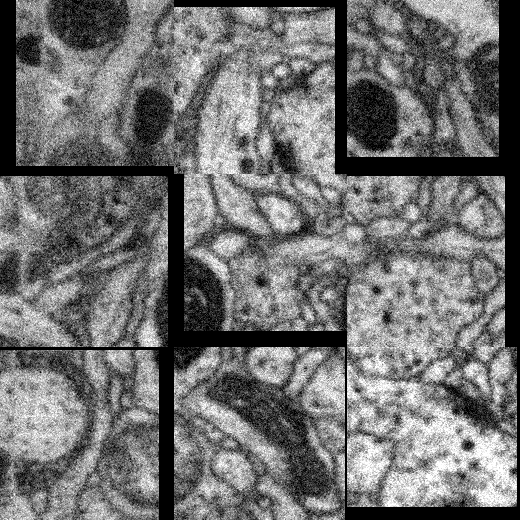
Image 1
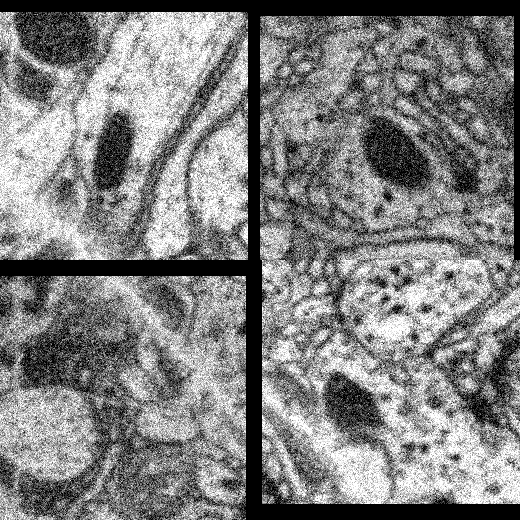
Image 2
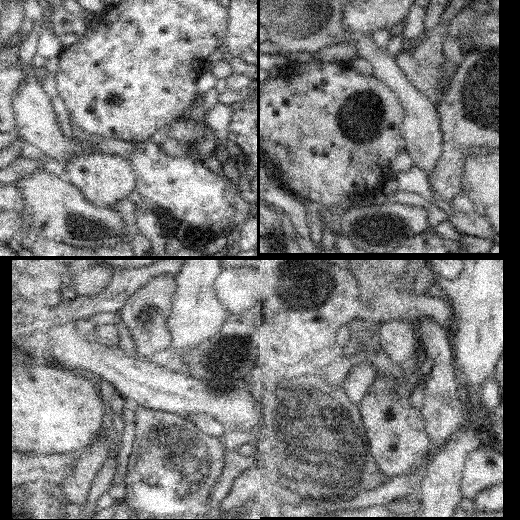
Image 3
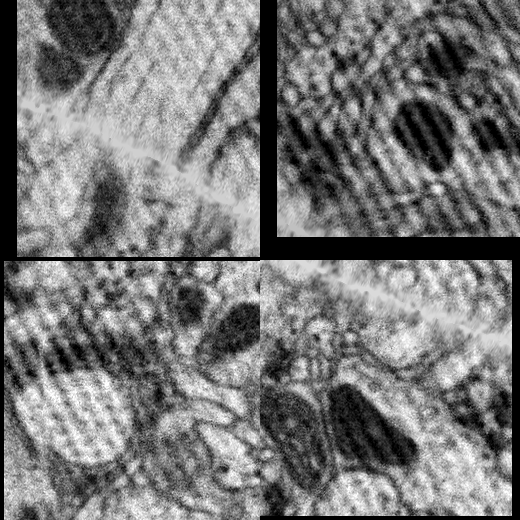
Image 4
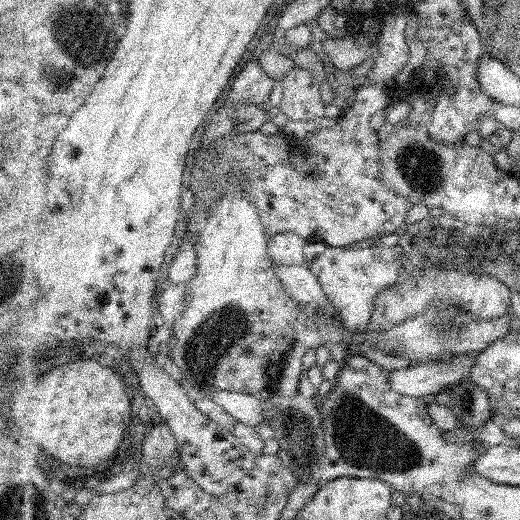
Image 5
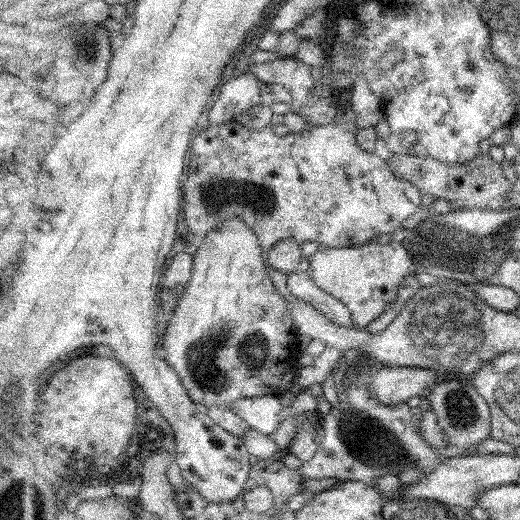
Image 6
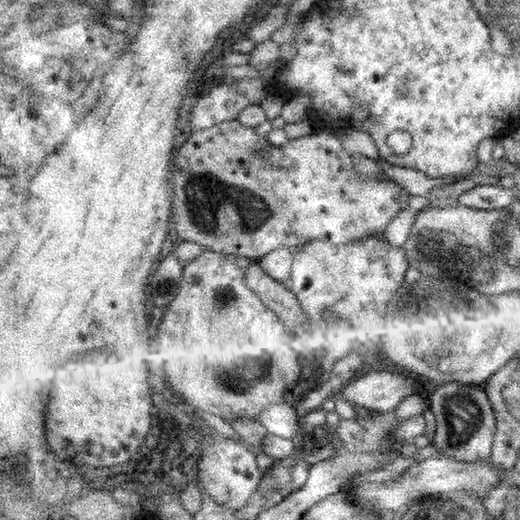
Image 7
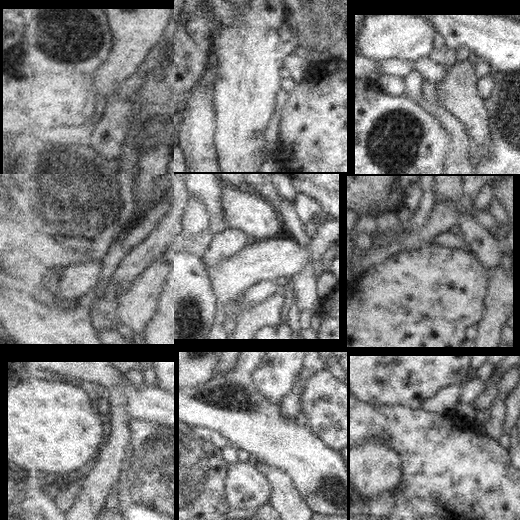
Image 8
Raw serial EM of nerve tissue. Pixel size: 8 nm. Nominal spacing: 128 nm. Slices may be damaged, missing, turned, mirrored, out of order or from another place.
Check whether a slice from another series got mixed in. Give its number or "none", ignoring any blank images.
none

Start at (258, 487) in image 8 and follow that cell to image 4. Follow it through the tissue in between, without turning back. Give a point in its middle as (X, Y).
(239, 466)

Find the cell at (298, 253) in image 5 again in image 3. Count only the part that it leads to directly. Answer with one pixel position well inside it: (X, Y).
(486, 468)

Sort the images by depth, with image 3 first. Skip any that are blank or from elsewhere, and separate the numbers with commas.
3, 8, 1, 2, 4, 5, 6, 7

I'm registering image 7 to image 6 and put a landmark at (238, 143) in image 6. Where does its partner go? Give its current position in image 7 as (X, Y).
(230, 145)

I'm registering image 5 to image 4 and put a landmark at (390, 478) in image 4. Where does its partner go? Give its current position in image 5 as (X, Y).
(387, 478)

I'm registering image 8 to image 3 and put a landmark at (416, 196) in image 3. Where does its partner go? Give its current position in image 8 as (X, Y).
(430, 205)

